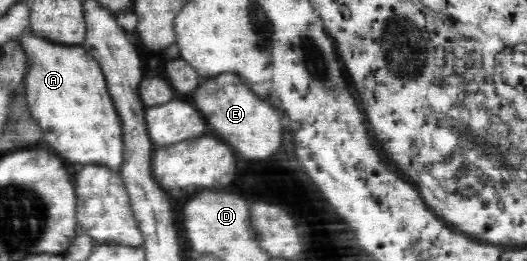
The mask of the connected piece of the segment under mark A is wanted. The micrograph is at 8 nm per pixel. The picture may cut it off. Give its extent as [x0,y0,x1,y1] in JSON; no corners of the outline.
[19,35,121,169]

